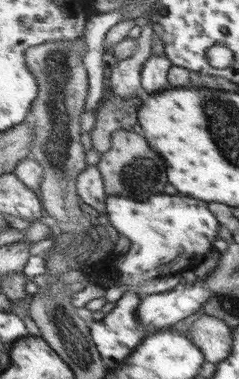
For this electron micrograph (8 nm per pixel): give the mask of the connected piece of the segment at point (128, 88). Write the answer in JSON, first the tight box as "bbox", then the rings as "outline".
{"bbox":[112,26,155,99],"outline":[[[153,26],[142,28],[142,35],[138,37],[138,48],[133,57],[124,59],[112,70],[112,88],[123,99],[134,99],[144,95],[143,70],[146,63],[154,56],[155,33]]]}

